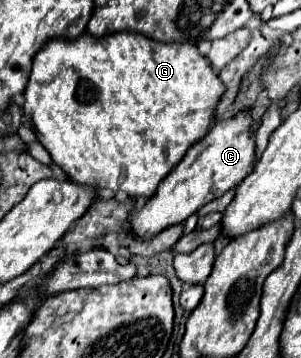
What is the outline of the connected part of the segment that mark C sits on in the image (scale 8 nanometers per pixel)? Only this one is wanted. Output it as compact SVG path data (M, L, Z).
M252 109L238 111L232 119L218 121L208 131L208 135L198 141L178 163L178 167L162 181L154 199L148 199L142 209L130 213L130 227L138 237L150 239L158 231L184 223L192 213L196 213L202 205L222 197L226 191L234 189L248 177L256 163L256 129L252 129Z

